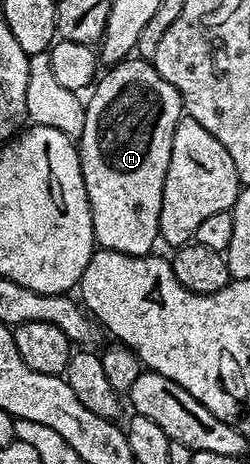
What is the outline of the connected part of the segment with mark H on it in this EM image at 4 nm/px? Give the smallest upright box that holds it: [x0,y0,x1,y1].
[79,57,183,255]

